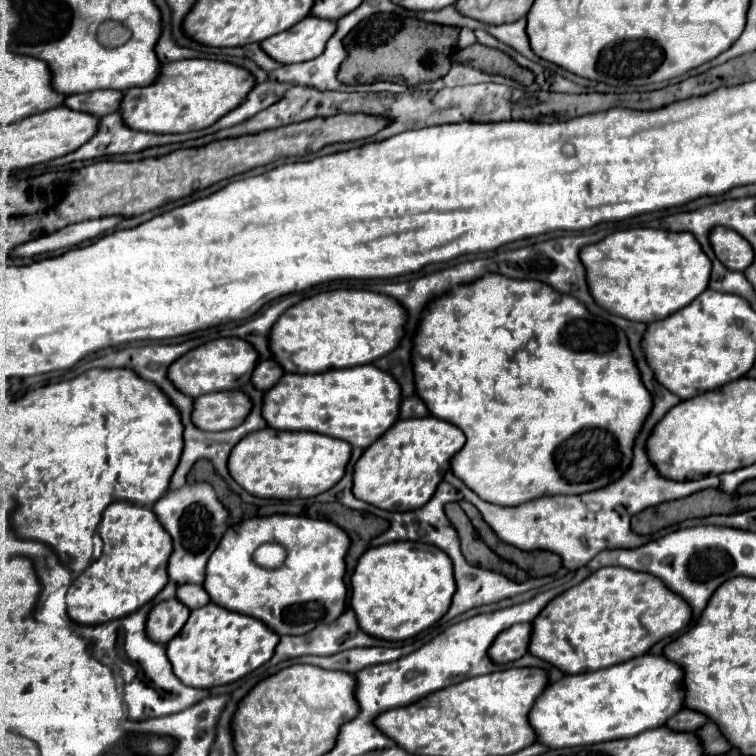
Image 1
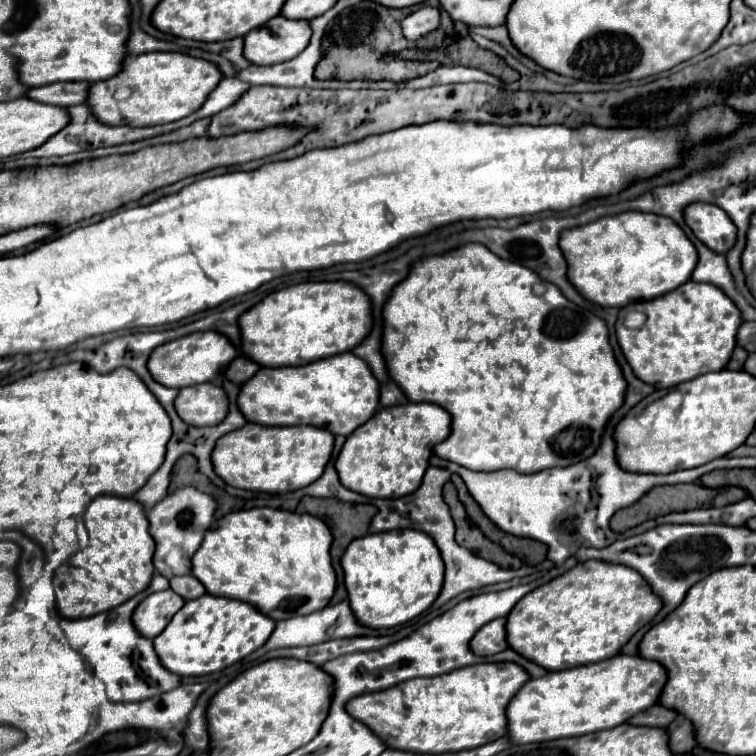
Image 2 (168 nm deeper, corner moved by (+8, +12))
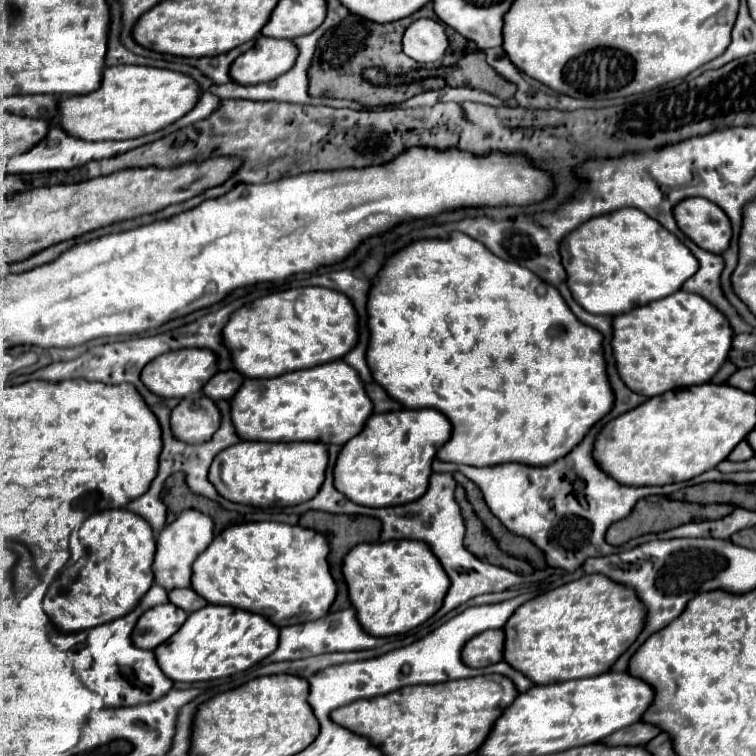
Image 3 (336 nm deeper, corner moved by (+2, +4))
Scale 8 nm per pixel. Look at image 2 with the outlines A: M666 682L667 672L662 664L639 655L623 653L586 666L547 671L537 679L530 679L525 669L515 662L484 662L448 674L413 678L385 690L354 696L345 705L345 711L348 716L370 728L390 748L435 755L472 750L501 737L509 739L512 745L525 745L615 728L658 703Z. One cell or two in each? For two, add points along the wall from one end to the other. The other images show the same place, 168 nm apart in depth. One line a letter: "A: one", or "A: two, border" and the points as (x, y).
A: two, border (530, 679), (512, 696), (504, 709), (506, 736)

